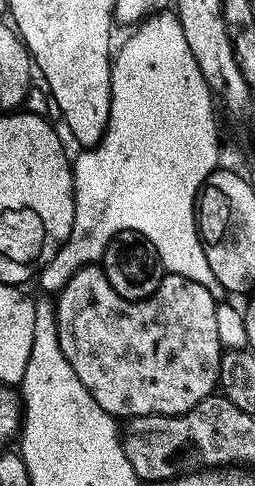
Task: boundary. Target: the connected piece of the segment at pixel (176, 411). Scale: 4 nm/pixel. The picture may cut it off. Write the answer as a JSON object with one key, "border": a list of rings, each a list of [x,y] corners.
{"border":[[[177,274],[167,275],[166,286],[176,294],[161,293],[159,305],[152,306],[152,310],[140,304],[140,314],[136,314],[140,322],[132,322],[132,330],[140,330],[140,338],[148,338],[148,342],[140,342],[140,346],[96,346],[96,350],[80,350],[80,354],[72,354],[70,364],[76,362],[73,368],[78,372],[78,380],[86,384],[90,396],[98,400],[100,407],[117,420],[150,416],[180,418],[213,397],[220,385],[222,347],[218,336],[216,295],[206,292],[202,284],[194,284],[194,280],[186,280]]]}

